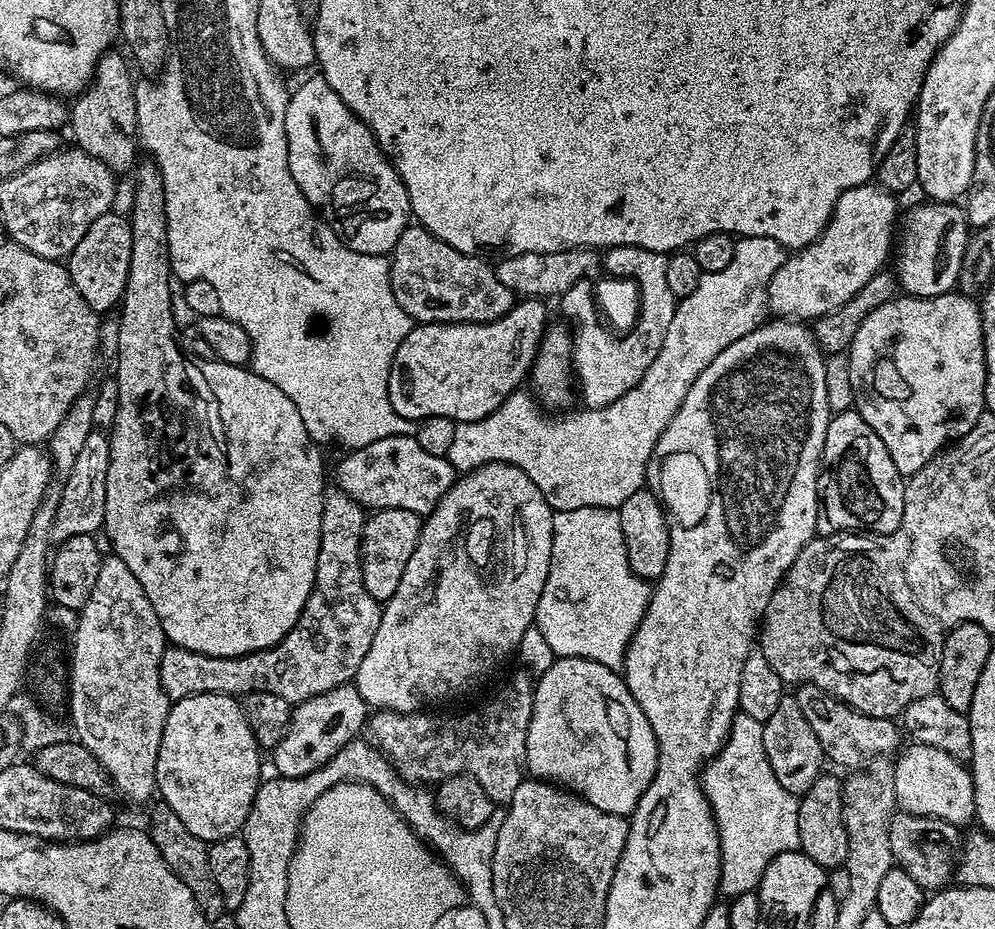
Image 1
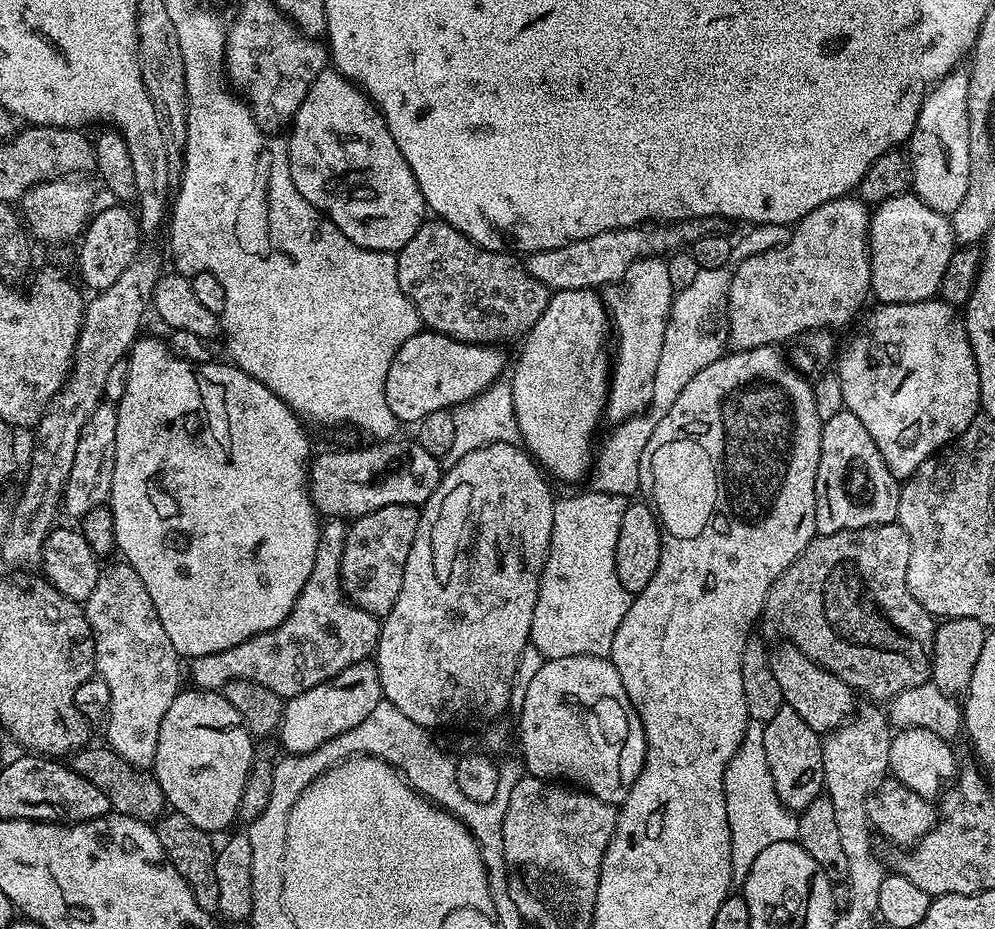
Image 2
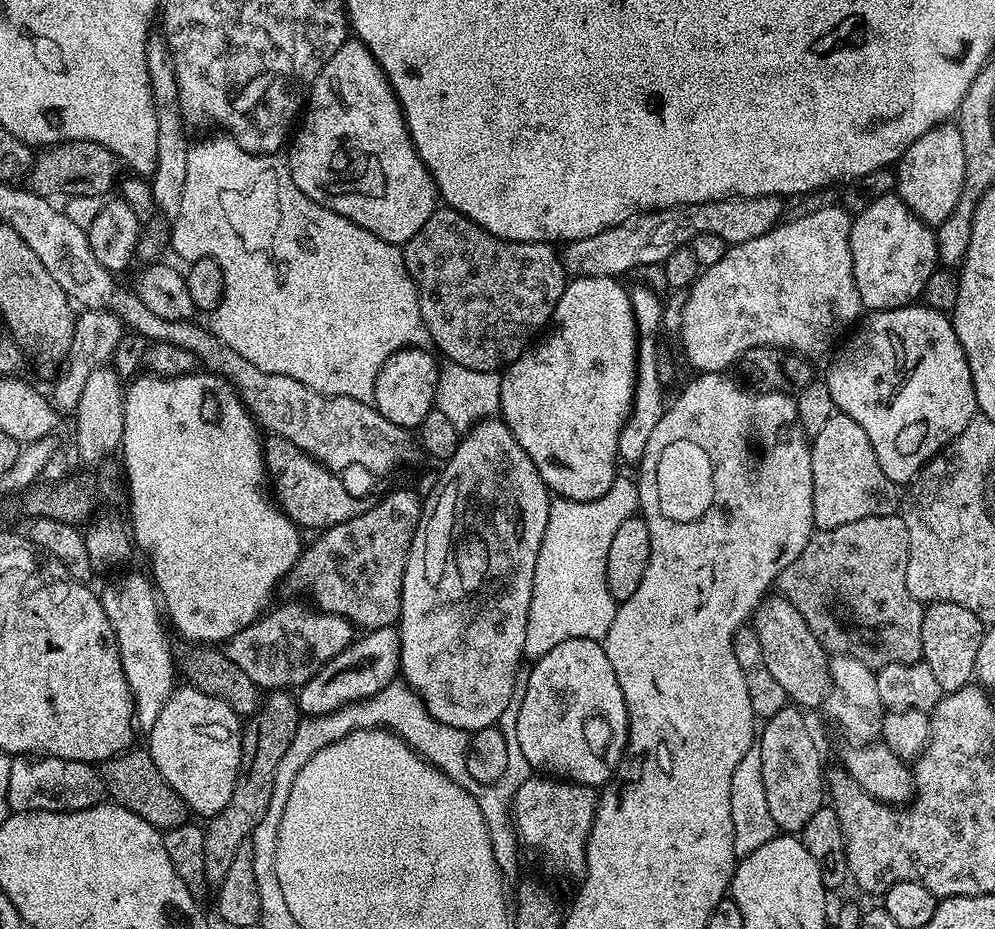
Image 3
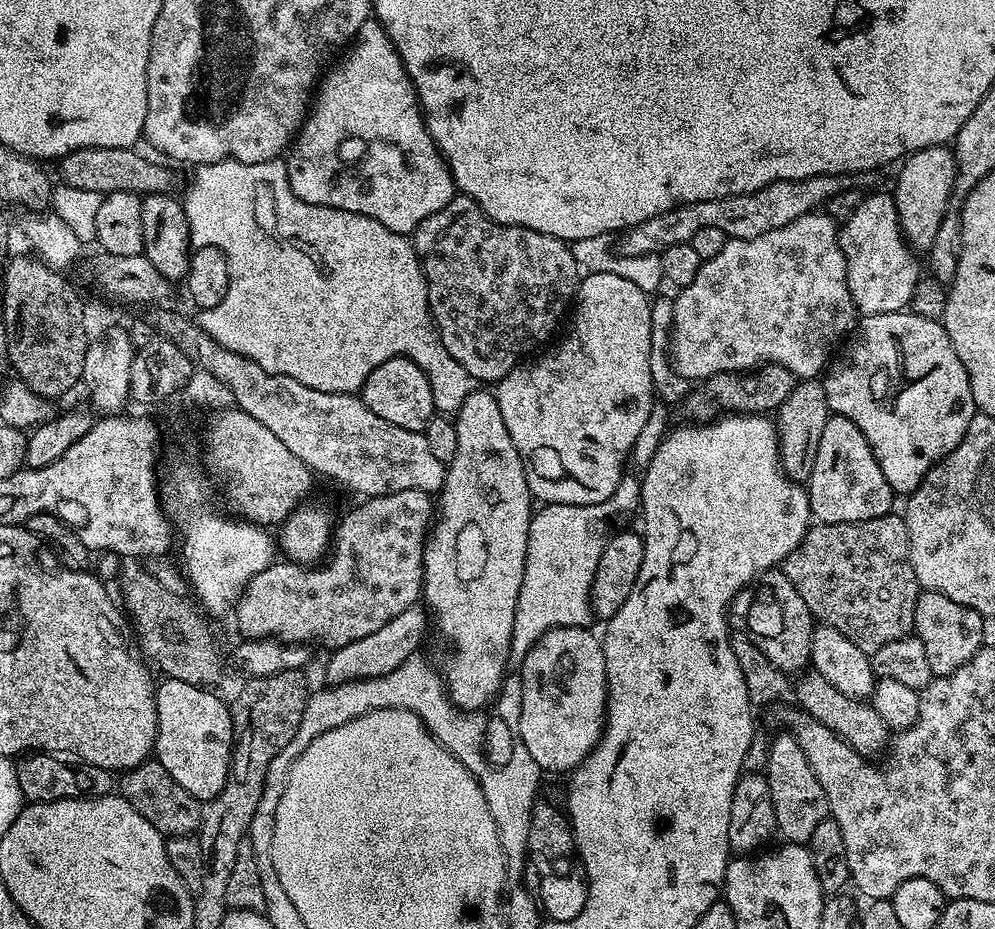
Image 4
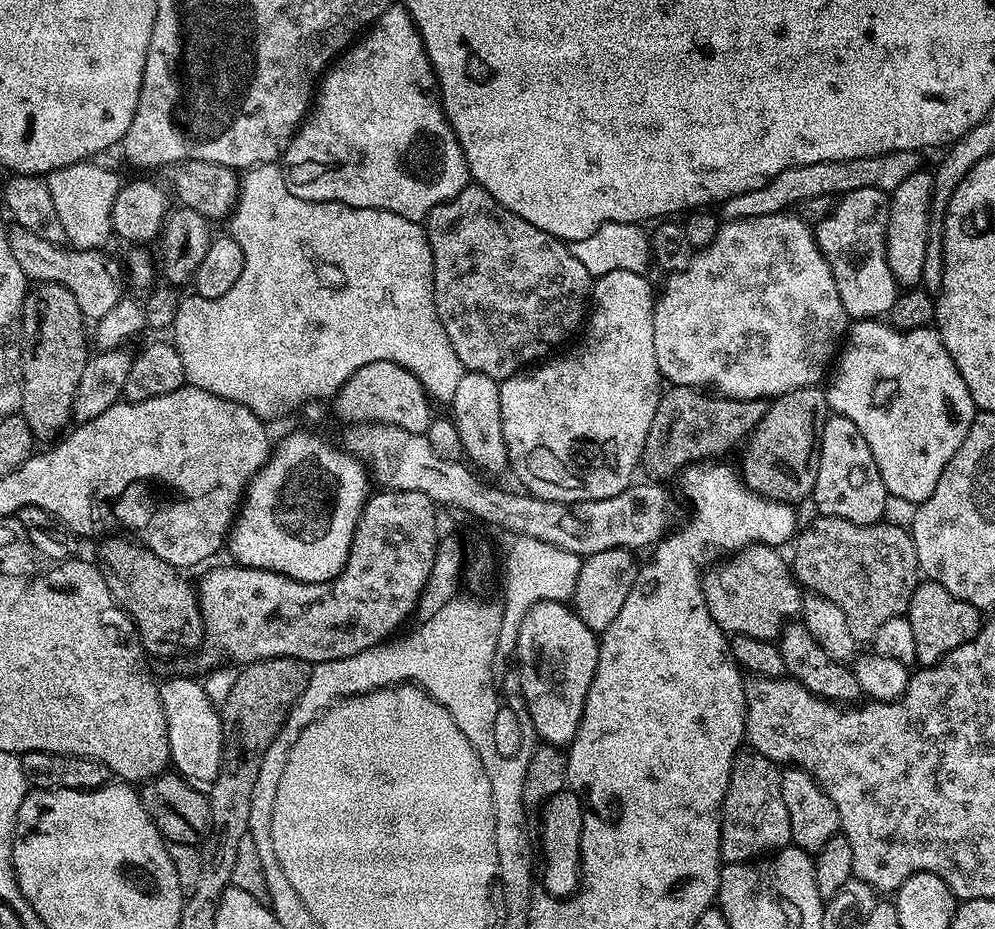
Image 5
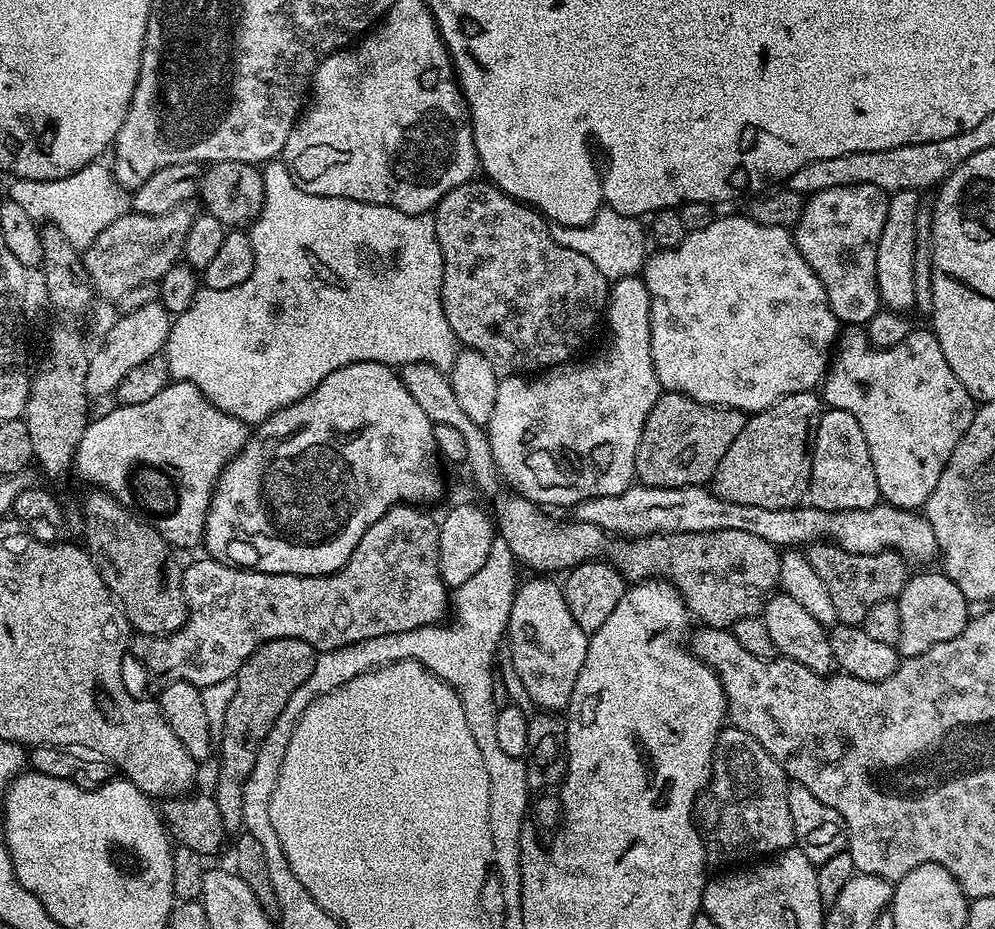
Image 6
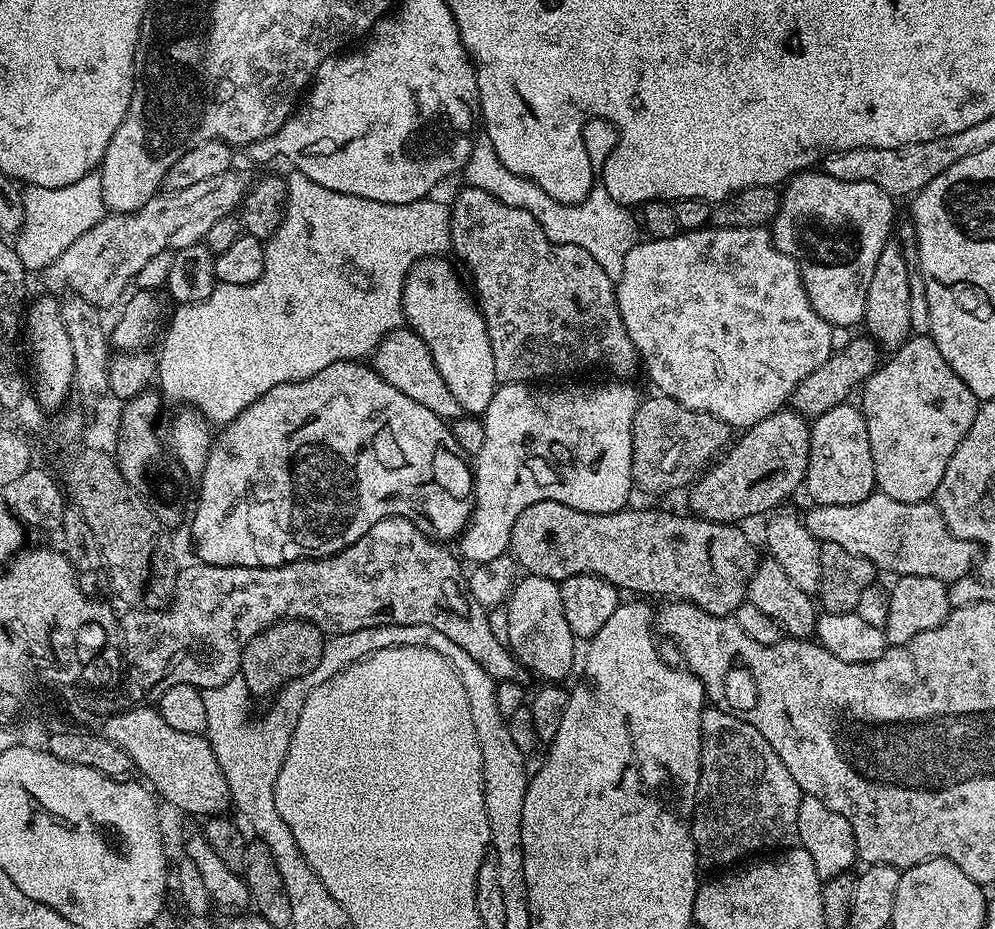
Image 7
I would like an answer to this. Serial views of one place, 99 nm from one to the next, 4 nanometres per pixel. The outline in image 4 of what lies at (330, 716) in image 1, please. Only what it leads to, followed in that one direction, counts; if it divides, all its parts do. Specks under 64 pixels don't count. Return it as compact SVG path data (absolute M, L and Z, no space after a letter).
M414 603L402 614L390 618L386 626L374 630L374 634L366 634L366 638L358 638L358 642L350 642L346 646L335 649L324 668L325 681L328 684L341 684L347 680L365 680L390 674L390 670L398 670L402 662L421 651L420 643L424 640L424 627L430 624L430 616L419 603Z

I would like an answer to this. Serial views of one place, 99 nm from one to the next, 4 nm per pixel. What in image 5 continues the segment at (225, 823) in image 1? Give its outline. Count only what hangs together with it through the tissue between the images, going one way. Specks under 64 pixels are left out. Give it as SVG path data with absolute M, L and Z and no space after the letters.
M176 676L161 683L158 695L166 718L171 767L189 782L211 785L224 761L224 721L217 705L206 694L203 683L188 676Z

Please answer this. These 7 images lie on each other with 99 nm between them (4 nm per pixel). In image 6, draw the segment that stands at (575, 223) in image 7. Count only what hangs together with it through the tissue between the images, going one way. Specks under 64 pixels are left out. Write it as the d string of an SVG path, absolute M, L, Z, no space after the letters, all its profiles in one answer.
M607 206L601 207L601 212L591 217L586 226L578 226L577 228L562 228L559 226L552 228L552 237L554 242L558 242L562 246L566 246L570 250L578 250L578 254L586 254L586 258L590 258L590 262L594 262L594 266L598 266L598 270L602 270L602 274L608 281L615 282L626 278L627 276L635 276L643 269L646 259L646 251L644 252L644 240L646 244L646 228L644 228L639 219L634 216L623 216Z

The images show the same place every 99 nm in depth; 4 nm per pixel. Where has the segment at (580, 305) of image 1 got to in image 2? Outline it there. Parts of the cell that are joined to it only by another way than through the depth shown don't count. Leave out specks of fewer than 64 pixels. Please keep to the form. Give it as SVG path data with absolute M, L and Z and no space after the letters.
M653 254L635 260L609 292L612 293L606 296L606 307L615 335L616 332L620 335L620 345L614 348L614 369L610 376L606 416L612 419L613 425L618 425L641 415L651 405L656 392L654 373L658 370L662 338L666 334L666 322L670 318L674 295L667 259Z

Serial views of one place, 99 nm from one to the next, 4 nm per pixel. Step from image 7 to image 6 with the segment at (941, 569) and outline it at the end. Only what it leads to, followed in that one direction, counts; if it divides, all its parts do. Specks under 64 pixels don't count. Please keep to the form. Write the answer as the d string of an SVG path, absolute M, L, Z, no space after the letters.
M636 482L622 494L583 500L575 505L574 512L577 521L593 523L612 538L653 536L656 532L746 530L746 534L758 534L758 538L766 538L766 542L777 546L808 546L825 540L845 548L847 552L896 552L908 562L932 560L938 556L934 530L923 514L906 508L893 508L883 502L866 510L841 512L827 512L811 506L766 510L758 506L727 504L715 492L698 484L681 488L651 488Z

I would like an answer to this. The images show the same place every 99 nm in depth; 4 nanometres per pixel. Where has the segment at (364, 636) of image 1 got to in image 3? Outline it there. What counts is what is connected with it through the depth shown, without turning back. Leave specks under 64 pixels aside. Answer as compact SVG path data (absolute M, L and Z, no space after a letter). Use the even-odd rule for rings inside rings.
M284 604L265 611L246 630L238 630L223 645L225 656L261 690L296 690L315 676L330 658L342 654L358 632L346 618L304 604ZM308 607L308 608L307 608ZM276 608L276 609L275 609ZM273 611L273 612L272 612Z

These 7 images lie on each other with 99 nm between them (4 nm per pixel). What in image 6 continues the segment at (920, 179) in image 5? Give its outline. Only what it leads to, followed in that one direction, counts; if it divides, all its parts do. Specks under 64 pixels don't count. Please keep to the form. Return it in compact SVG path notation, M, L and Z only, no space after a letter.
M898 190L888 198L886 222L882 222L882 238L878 238L876 285L881 305L893 312L907 313L915 309L914 302L914 234L920 220L920 192Z

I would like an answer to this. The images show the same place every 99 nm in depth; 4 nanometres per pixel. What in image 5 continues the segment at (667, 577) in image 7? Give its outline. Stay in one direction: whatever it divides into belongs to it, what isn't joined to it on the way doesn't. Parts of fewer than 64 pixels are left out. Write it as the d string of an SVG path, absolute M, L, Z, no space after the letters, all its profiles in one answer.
M752 544L740 552L733 552L731 556L721 559L711 565L703 573L702 587L706 606L714 618L714 622L732 636L750 636L763 640L779 641L786 625L795 621L802 612L802 588L797 584L795 576L785 553L769 544Z

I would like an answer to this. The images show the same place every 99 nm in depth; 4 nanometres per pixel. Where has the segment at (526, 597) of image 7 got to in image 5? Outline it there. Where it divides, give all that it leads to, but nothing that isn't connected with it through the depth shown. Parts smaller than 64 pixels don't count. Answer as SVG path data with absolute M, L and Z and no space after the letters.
M540 601L533 605L532 608L522 618L521 629L518 630L517 648L515 653L514 664L518 669L520 667L520 692L524 695L524 700L528 703L528 716L532 719L532 728L541 737L539 738L545 744L554 744L557 746L567 746L571 744L578 726L582 722L582 710L586 702L586 694L590 690L590 682L594 682L594 670L598 668L598 650L600 649L600 641L597 633L590 630L590 626L586 626L586 622L582 622L582 618L578 618L578 614L567 603L558 601Z

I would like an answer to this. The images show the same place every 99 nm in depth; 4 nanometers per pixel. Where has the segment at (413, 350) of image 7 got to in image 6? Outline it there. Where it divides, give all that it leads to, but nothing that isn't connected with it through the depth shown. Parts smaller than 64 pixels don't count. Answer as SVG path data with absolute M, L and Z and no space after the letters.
M405 363L402 368L402 379L406 390L410 390L410 395L422 410L431 418L433 424L442 426L454 426L454 430L462 433L462 438L466 438L466 458L464 464L472 471L472 480L476 485L475 491L488 492L488 497L496 496L500 488L496 488L496 463L490 450L490 438L487 431L481 425L470 422L470 418L462 411L462 405L458 403L458 398L454 398L451 379L441 369L429 364Z

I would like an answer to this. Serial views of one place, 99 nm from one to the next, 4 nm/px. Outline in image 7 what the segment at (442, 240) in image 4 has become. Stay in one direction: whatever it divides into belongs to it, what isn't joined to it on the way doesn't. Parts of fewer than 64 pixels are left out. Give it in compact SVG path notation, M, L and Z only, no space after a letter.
M464 186L450 207L450 252L472 275L474 299L484 315L494 354L494 374L500 384L544 382L547 376L560 376L564 372L564 356L577 356L584 364L601 364L616 378L631 377L628 375L641 367L641 358L620 317L616 285L582 246L548 240L534 214L518 210L518 206L506 206L506 202L486 194L486 190Z

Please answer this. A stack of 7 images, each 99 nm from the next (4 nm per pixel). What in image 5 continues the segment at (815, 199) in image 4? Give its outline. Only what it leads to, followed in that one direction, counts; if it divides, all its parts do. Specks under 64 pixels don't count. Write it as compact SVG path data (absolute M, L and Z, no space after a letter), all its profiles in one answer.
M891 152L870 158L827 160L826 162L814 162L810 166L794 166L770 178L766 186L758 186L758 190L750 190L746 194L738 194L724 201L719 205L718 212L725 221L749 220L795 209L802 202L806 202L806 198L839 197L845 192L863 188L877 188L890 194L904 179L910 178L912 172L921 171L920 158L922 158L920 152Z

